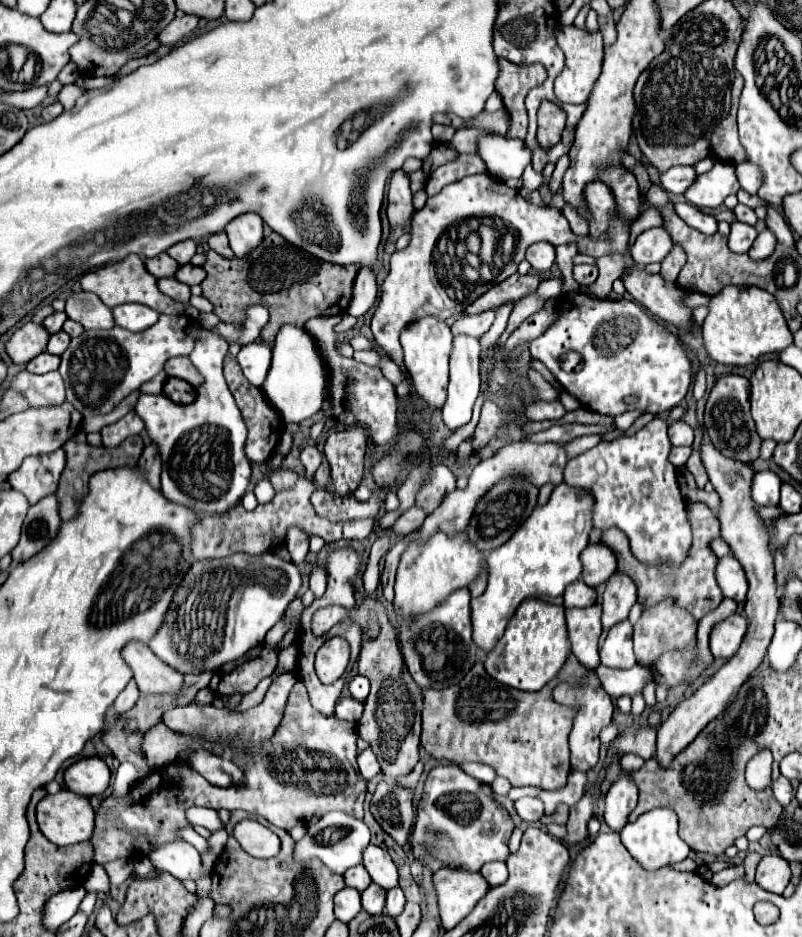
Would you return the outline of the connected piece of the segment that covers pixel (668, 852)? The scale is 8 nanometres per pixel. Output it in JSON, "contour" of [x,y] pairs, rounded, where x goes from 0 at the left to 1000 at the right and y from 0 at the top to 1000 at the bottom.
{"contour":[[[818,862],[818,864],[803,867],[793,877],[783,877],[776,884],[773,894],[776,894],[776,901],[781,903],[781,907],[805,928],[820,928],[825,924],[835,924],[840,920],[850,920],[860,911],[860,905],[845,892],[845,871],[835,862]]]}

